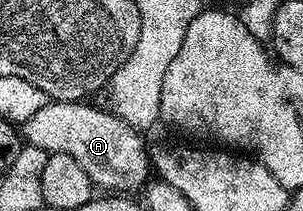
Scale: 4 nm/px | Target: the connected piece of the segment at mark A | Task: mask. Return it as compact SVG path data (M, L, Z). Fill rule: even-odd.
M43 102L40 110L36 110L36 114L29 116L21 125L20 132L29 147L39 148L47 154L63 152L68 154L68 158L76 158L84 174L88 174L91 185L98 187L99 184L106 188L102 190L141 189L152 172L152 156L148 148L146 152L143 133L116 118L105 107L93 108L90 102Z

